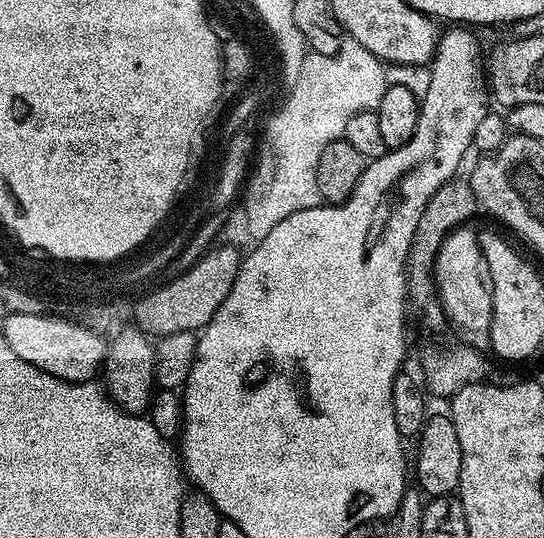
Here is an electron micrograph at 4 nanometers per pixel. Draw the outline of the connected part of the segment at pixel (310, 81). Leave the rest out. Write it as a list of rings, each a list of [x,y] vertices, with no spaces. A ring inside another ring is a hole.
[[[343,38],[341,48],[334,55],[316,54],[309,52],[303,59],[300,75],[291,93],[278,110],[267,122],[267,140],[270,139],[274,172],[271,173],[266,187],[262,188],[255,199],[248,199],[244,203],[246,227],[251,240],[258,242],[268,235],[280,223],[292,215],[302,212],[306,208],[317,207],[321,204],[316,169],[319,167],[320,154],[327,145],[336,139],[343,138],[348,121],[356,113],[375,110],[380,98],[387,89],[385,79],[386,67],[380,59],[364,49],[356,40]]]

